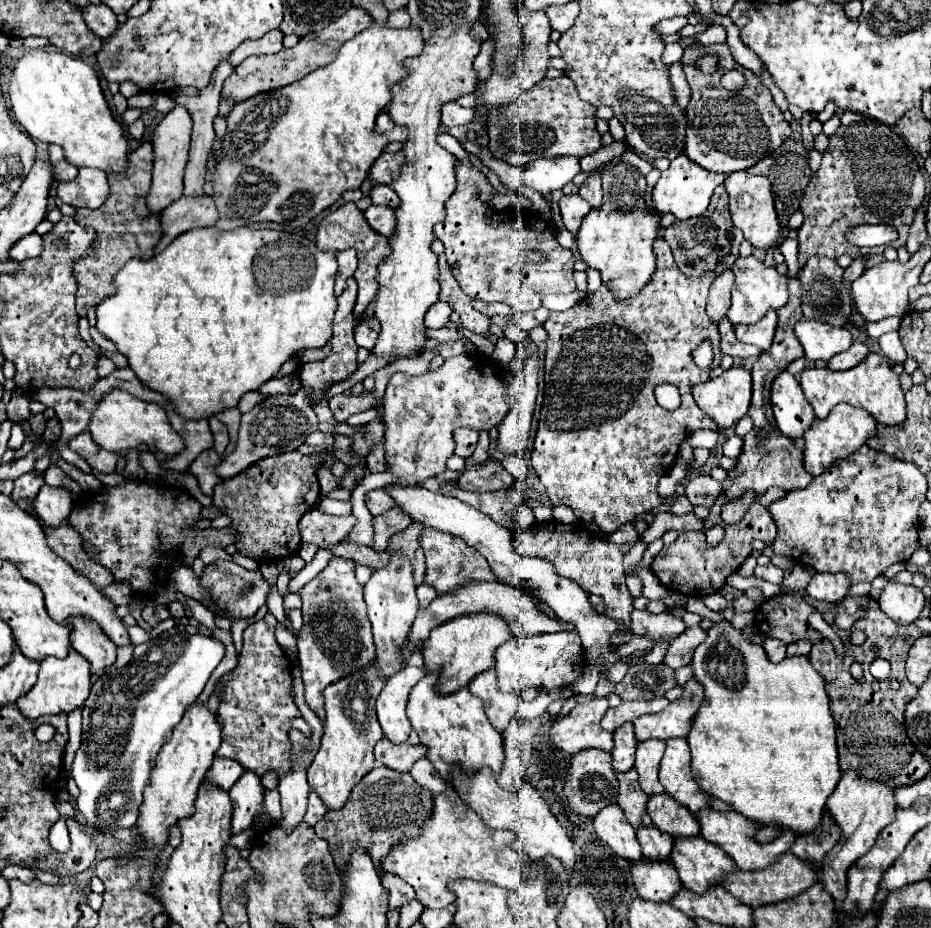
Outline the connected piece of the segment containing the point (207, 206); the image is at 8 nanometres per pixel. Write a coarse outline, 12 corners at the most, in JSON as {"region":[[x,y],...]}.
{"region":[[180,197],[162,211],[164,251],[178,235],[212,227],[212,197]]}

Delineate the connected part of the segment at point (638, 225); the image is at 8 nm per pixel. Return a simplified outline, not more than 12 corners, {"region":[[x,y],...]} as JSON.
{"region":[[608,163],[604,205],[576,235],[582,261],[614,299],[642,291],[656,269],[660,215],[646,179]]}

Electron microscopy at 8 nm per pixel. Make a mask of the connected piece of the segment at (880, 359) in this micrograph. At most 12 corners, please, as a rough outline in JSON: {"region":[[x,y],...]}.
{"region":[[870,353],[844,373],[808,367],[818,419],[838,403],[900,425],[906,403],[890,361]]}

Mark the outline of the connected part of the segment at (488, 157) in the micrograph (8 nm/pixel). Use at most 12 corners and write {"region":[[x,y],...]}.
{"region":[[478,149],[480,159],[500,177],[506,189],[518,191],[524,183],[522,169],[504,163],[488,151]]}

